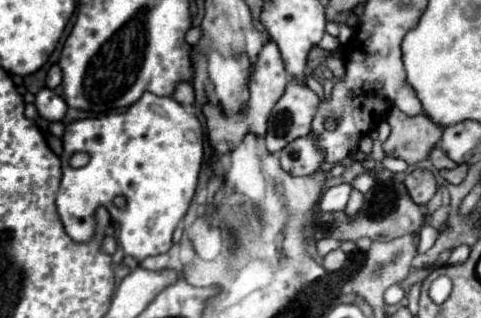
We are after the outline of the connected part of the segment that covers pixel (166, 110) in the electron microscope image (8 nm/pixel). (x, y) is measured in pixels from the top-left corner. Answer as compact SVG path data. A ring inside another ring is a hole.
M144 93L136 103L118 113L108 113L102 117L86 117L72 121L62 135L64 151L62 159L62 181L56 193L56 209L64 225L66 235L76 243L88 243L94 237L96 229L96 209L106 207L112 219L120 225L118 243L126 255L134 257L138 263L150 255L166 253L172 247L172 233L178 221L186 215L190 199L194 197L198 173L204 161L204 131L196 115L186 113L180 103L172 97L158 97L154 93ZM84 151L90 155L88 165L72 169L68 159ZM124 195L126 207L114 207L114 197Z

